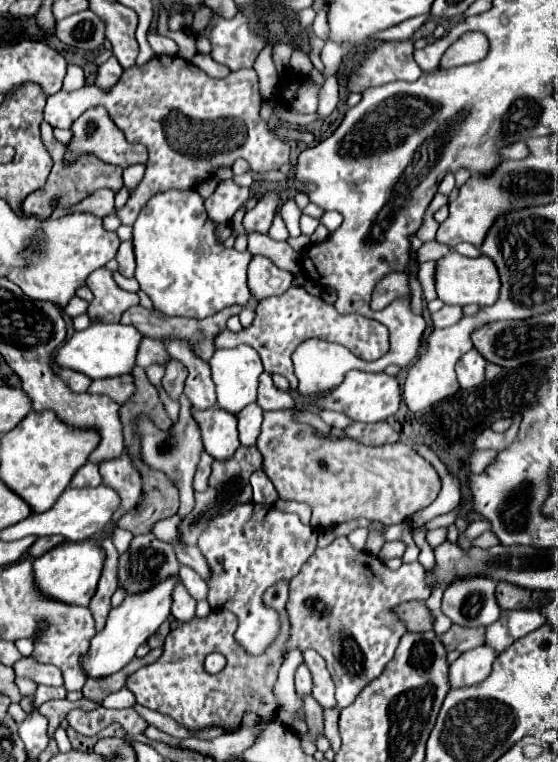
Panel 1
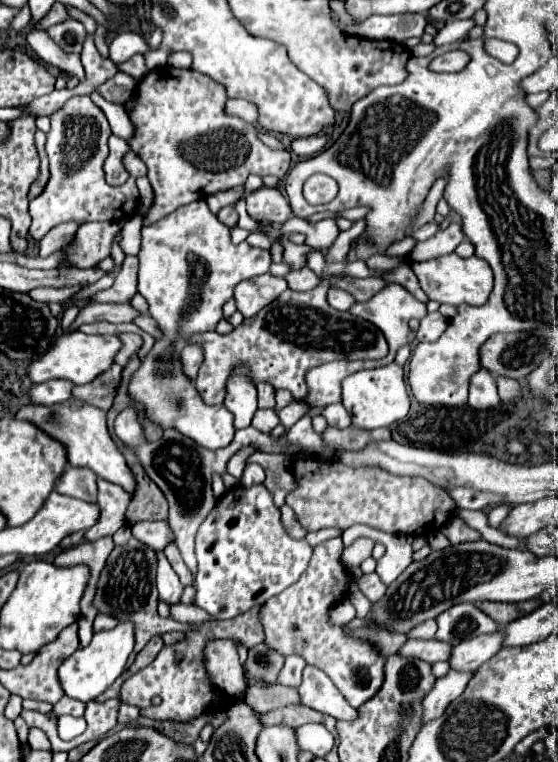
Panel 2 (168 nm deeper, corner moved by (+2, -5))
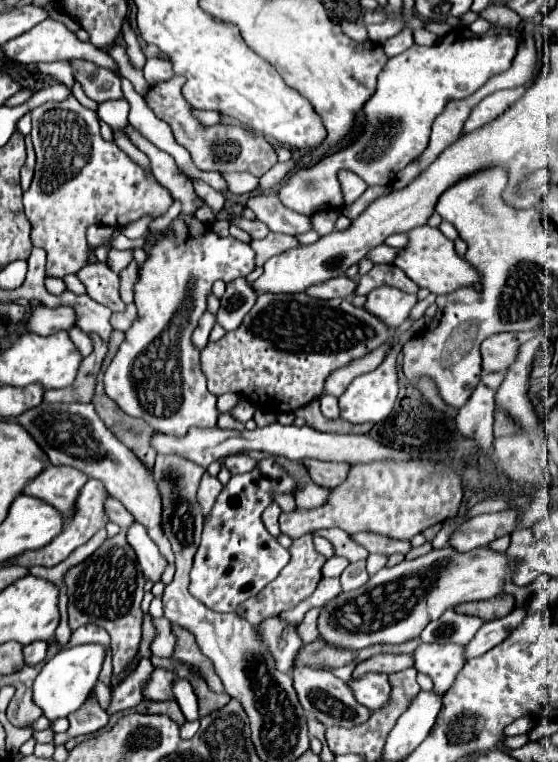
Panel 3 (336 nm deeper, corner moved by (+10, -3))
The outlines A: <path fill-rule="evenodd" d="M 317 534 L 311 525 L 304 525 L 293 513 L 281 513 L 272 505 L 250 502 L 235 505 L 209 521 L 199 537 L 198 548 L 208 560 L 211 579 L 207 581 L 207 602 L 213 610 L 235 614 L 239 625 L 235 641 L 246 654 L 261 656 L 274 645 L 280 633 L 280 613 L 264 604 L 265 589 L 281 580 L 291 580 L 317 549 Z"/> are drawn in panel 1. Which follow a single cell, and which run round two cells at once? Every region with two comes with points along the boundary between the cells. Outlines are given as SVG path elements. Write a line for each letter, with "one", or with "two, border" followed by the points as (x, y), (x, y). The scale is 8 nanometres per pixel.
A: one

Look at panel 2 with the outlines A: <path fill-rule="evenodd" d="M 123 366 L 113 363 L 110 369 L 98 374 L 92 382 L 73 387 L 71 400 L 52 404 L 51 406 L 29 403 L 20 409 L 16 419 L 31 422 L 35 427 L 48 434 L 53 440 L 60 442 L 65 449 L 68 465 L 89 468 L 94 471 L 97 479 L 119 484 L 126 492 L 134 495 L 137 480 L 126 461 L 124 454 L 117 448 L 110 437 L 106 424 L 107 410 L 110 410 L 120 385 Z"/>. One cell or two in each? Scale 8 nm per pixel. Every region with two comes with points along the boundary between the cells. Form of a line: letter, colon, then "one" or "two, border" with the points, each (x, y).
A: two, border (71, 400), (87, 402), (106, 411)

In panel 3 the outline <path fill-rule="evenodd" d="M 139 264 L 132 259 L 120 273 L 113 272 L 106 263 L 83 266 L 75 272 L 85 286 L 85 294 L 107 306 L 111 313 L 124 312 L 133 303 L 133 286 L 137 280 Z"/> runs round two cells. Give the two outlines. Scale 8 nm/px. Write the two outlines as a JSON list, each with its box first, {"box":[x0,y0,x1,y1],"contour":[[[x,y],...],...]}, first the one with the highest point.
[{"box":[118,259,139,305],"contour":[[[132,259],[118,273],[120,298],[129,305],[134,301],[133,286],[137,280],[139,264]]]},{"box":[75,263,127,313],"contour":[[[94,263],[83,266],[75,272],[77,278],[85,286],[85,294],[92,300],[107,306],[111,313],[124,312],[127,304],[119,293],[119,277],[106,263]]]}]

